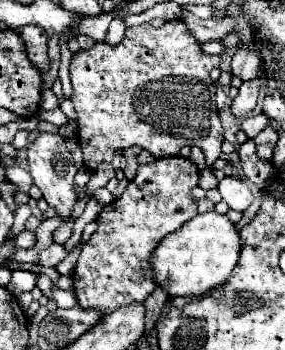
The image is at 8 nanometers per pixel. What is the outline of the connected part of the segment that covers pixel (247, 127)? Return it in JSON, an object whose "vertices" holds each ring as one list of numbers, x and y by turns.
{"vertices":[[255,115,255,117,247,117,245,121,243,121,243,125,241,125,241,129,247,133,247,137,255,137,255,135,259,135,265,127,267,127,267,117,263,117,263,115]]}

